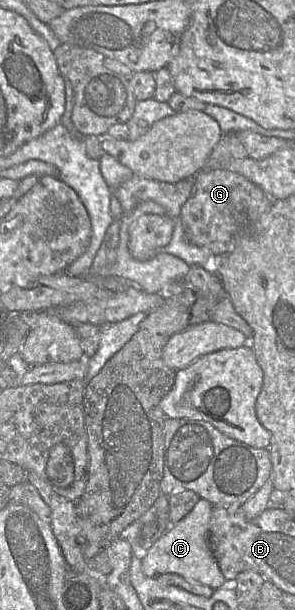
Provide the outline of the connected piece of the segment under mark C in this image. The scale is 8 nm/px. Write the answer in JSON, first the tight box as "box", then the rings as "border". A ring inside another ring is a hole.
{"box":[141,498,226,589],"border":[[[200,498],[184,518],[171,524],[154,542],[149,542],[146,554],[141,559],[144,574],[148,577],[156,577],[160,574],[172,573],[194,579],[212,589],[222,587],[226,579],[214,558],[208,540],[213,507],[209,501]]]}

